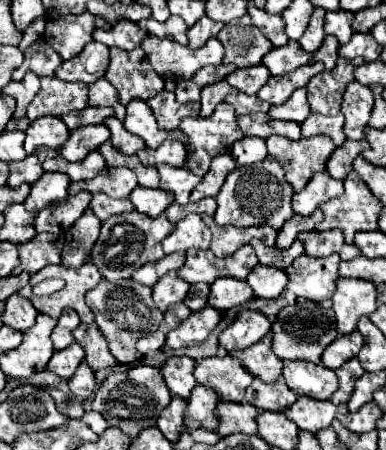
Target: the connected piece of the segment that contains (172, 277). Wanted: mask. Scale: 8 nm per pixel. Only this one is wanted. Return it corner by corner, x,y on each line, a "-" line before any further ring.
168,272
152,288
154,304
158,306
158,310
166,312
168,306
178,304
178,302
184,300
184,296
188,294
188,288
190,288
190,284
184,282
176,272

